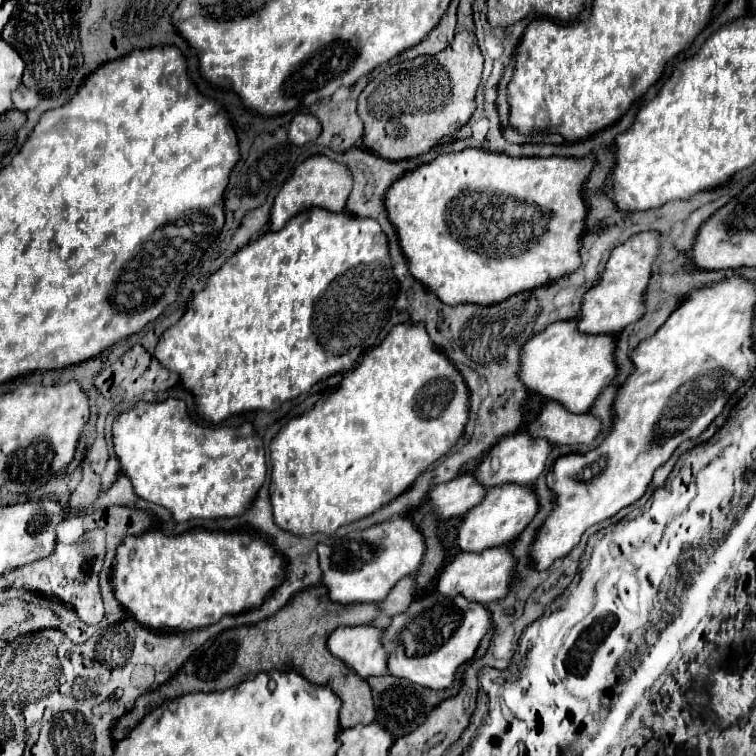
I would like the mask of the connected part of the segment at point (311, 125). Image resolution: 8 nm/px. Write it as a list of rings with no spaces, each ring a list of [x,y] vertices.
[[[297,114],[291,120],[291,128],[289,128],[289,140],[295,146],[303,146],[305,142],[315,140],[321,134],[321,124],[315,116],[311,114]]]

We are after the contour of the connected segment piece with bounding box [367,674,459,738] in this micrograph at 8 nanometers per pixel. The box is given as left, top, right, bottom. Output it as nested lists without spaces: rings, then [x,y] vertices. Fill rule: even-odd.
[[[371,676],[369,686],[373,690],[373,702],[375,702],[375,710],[377,710],[377,722],[383,724],[395,738],[405,736],[409,732],[413,732],[419,724],[425,722],[425,718],[431,714],[433,708],[437,708],[443,700],[455,696],[459,692],[459,678],[457,682],[447,688],[447,690],[429,690],[425,686],[417,686],[413,682],[407,682],[405,678],[397,678],[397,676]]]

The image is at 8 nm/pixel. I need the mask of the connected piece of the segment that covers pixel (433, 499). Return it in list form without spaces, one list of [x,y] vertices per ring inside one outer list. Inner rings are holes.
[[[461,474],[451,482],[439,484],[429,492],[429,502],[433,504],[439,518],[455,518],[467,514],[473,506],[481,504],[487,486],[483,486],[473,474]]]

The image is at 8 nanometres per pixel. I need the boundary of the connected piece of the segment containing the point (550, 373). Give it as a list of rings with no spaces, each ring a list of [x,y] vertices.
[[[577,320],[555,322],[545,332],[533,336],[521,350],[521,380],[531,392],[539,392],[561,402],[567,410],[585,414],[601,392],[613,384],[619,366],[615,362],[615,334],[585,334],[577,328]]]

